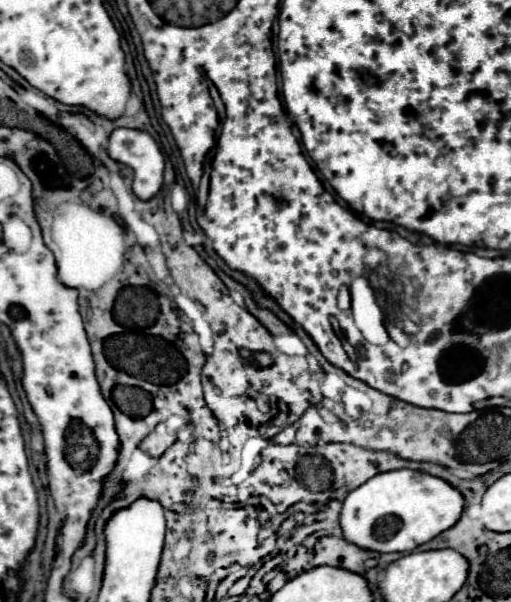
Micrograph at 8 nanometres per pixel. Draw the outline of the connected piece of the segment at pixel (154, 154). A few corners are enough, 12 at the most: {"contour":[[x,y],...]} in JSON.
{"contour":[[134,129],[110,133],[110,157],[134,169],[133,192],[154,197],[165,158]]}

